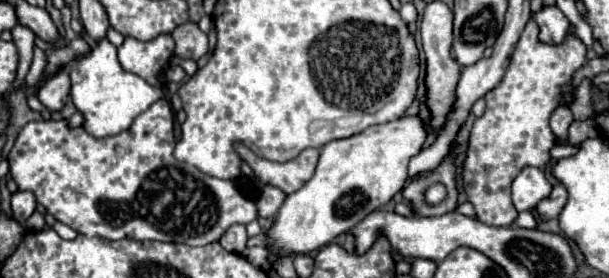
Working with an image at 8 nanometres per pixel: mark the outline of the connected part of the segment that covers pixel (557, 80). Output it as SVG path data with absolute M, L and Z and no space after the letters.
M528 21L526 29L520 35L520 41L514 49L514 55L510 59L510 65L506 67L506 73L502 81L486 93L486 111L482 117L478 117L472 125L470 139L468 139L468 151L462 165L462 187L466 193L466 199L474 205L476 217L486 225L514 225L518 211L512 205L510 199L510 183L516 179L518 171L522 167L538 167L546 169L550 163L550 149L554 147L554 133L550 131L550 115L560 105L570 105L574 101L576 87L572 85L572 77L578 69L582 69L588 63L586 57L588 49L576 35L574 25L570 25L566 39L560 45L548 45L538 39L538 23Z

